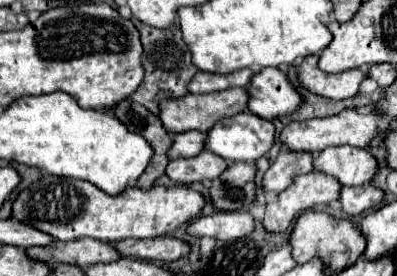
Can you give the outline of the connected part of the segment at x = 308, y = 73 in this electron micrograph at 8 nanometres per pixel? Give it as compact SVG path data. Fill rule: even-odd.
M309 55L297 67L297 81L307 91L325 99L349 99L357 95L359 83L367 77L365 69L349 69L345 73L321 73L317 69L317 55Z

